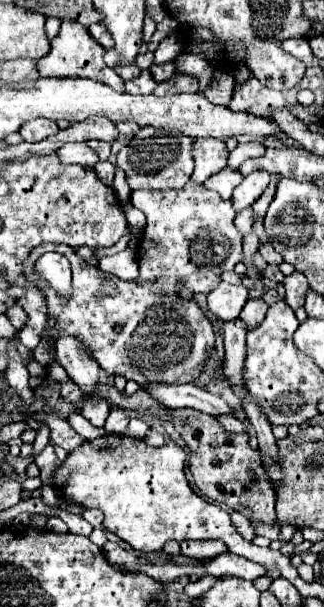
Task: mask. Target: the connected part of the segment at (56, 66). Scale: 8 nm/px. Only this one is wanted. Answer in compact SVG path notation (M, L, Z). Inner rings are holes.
M63 21L59 35L51 41L51 51L39 59L37 69L39 69L41 77L89 77L95 81L107 81L109 87L123 93L125 91L123 79L105 65L103 53L105 53L105 49L89 35L85 25L81 25L77 21Z

